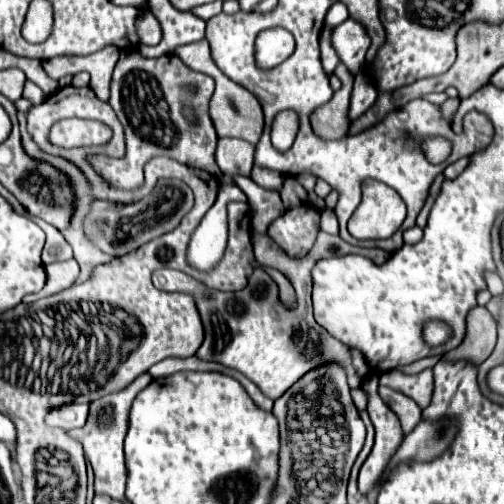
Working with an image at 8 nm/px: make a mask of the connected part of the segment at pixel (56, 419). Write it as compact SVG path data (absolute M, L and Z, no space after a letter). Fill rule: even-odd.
M66 404L60 410L52 410L46 418L46 422L52 426L64 426L68 430L84 426L86 418L88 418L88 410L90 404Z

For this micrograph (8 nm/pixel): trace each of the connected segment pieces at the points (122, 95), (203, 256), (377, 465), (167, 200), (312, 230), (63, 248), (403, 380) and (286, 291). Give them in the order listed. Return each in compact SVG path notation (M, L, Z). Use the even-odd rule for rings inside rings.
M122 50L120 52L120 60L114 68L114 74L112 74L112 82L110 82L110 106L114 108L116 116L120 118L120 122L124 124L124 130L126 130L126 154L124 154L124 166L122 169L126 169L123 172L116 172L121 169L121 165L113 166L119 167L118 169L104 170L104 160L120 160L120 158L108 158L108 156L96 156L96 158L90 158L92 166L108 180L112 182L116 188L139 188L140 184L143 184L144 164L152 158L152 156L172 156L174 160L178 160L180 164L186 164L186 166L192 166L192 168L200 168L200 170L206 170L214 176L220 176L220 168L216 166L216 160L214 160L214 152L216 152L216 142L218 142L218 134L216 134L216 128L210 120L210 114L208 114L208 102L210 102L210 96L214 92L214 80L206 74L198 74L198 72L192 72L188 66L184 66L184 62L178 58L178 56L160 56L160 58L140 58L138 52L128 52L128 50ZM182 104L190 104L196 114L198 114L198 124L188 124L184 118L182 118Z
M214 204L190 238L186 250L188 264L202 272L214 270L226 252L226 242L228 242L226 204Z
M374 390L368 392L368 414L376 428L376 442L374 442L370 456L360 468L358 490L362 494L374 492L384 470L388 468L390 460L394 458L396 450L400 448L404 440L404 430L400 426L398 416L388 408L388 404Z
M162 178L160 182L156 182L152 194L148 194L136 204L116 204L98 200L92 206L92 212L86 220L86 234L104 252L112 256L124 256L132 250L138 250L144 242L150 242L160 234L172 232L180 224L180 220L192 210L192 206L194 206L194 196L184 182Z
M308 204L286 210L268 226L268 236L290 258L304 258L320 232L320 212Z
M34 218L34 222L46 232L46 246L42 250L43 264L56 261L66 261L72 258L72 246L66 242L66 238L50 224L46 224L40 218Z
M424 370L416 376L408 376L404 372L386 372L380 376L380 384L390 386L390 388L410 396L412 400L416 400L416 404L420 408L426 408L430 404L432 390L434 390L432 370Z
M263 267L272 279L278 284L279 292L280 292L280 299L284 302L289 304L292 307L297 305L297 297L295 294L295 290L291 284L291 282L278 270L268 267Z

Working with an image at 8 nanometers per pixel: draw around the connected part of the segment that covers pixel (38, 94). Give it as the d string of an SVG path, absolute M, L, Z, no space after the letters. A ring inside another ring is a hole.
M26 80L26 84L24 84L24 98L28 98L28 100L36 106L36 104L40 104L46 96L44 96L44 92L42 92L32 80Z

